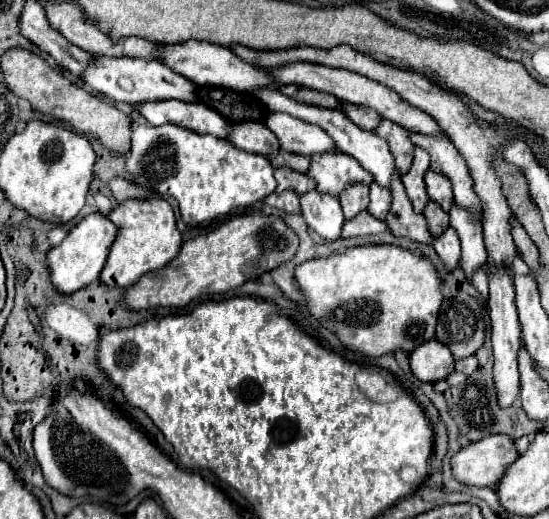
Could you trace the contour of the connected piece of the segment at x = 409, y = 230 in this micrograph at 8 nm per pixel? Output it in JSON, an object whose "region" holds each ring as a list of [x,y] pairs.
{"region":[[[394,177],[394,181],[390,181],[390,193],[392,193],[394,201],[390,205],[386,225],[390,227],[392,235],[408,237],[408,239],[420,241],[420,243],[432,243],[432,237],[426,229],[426,219],[422,215],[414,213],[400,177]]]}

